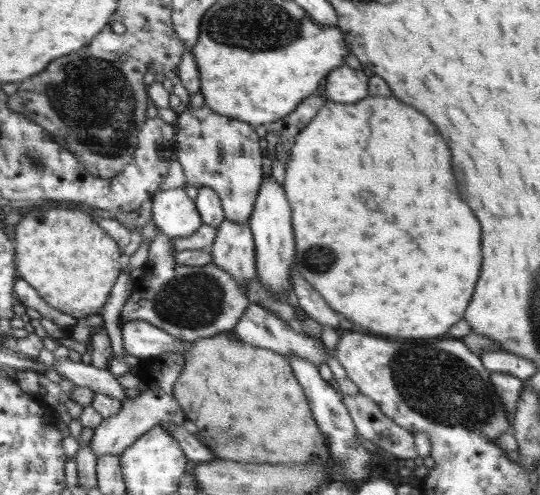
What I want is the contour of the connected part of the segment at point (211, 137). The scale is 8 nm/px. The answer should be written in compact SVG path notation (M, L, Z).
M174 81L172 93L175 93L179 99L181 99L181 107L177 116L177 161L183 166L183 172L185 172L185 178L187 181L185 186L193 186L197 189L202 187L213 187L216 192L221 196L222 208L225 211L226 219L233 222L239 222L239 224L248 223L250 221L251 214L254 213L254 205L258 199L258 191L262 189L261 185L261 175L263 175L263 169L261 169L261 147L259 147L259 137L253 129L253 125L244 122L240 119L231 118L230 116L221 115L219 112L211 110L209 106L205 104L202 107L195 108L191 106L189 90L185 89L180 81Z

